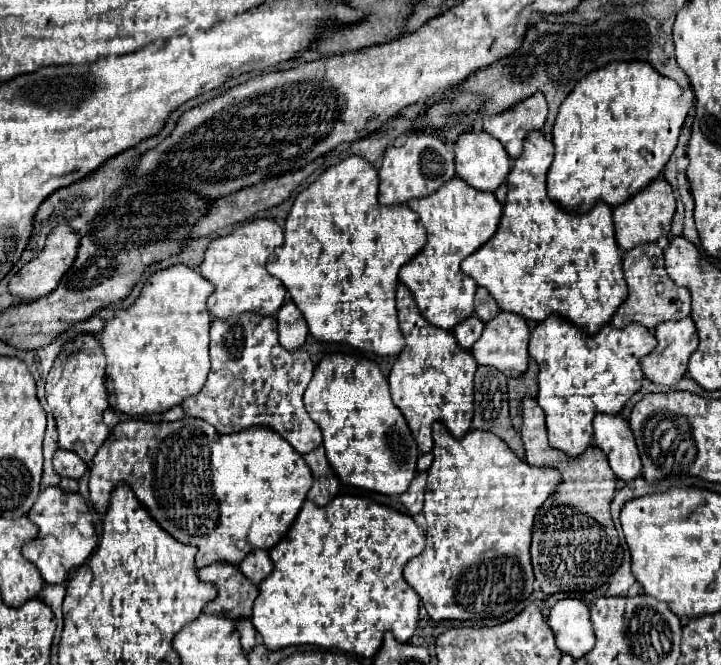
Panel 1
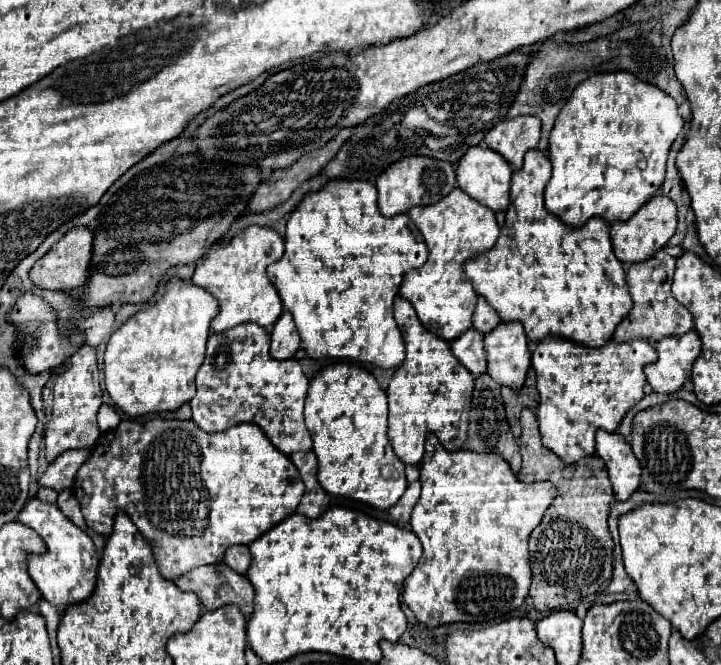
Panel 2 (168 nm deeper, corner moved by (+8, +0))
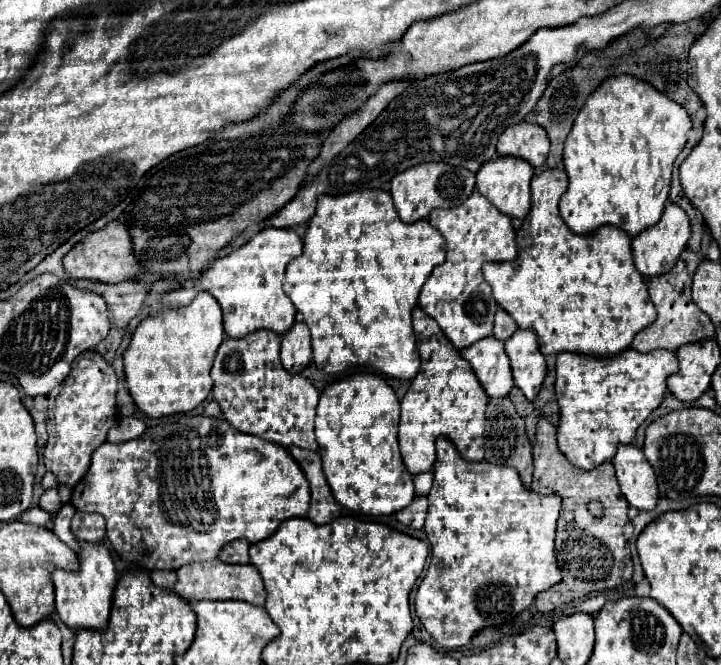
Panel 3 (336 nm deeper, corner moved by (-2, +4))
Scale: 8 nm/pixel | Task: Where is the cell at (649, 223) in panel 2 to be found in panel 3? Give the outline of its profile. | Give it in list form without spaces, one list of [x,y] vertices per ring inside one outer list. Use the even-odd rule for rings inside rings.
[[[668,203],[664,213],[662,213],[662,217],[660,217],[660,221],[654,227],[642,231],[638,237],[632,239],[632,253],[634,253],[636,269],[646,279],[652,279],[652,277],[668,273],[676,265],[680,253],[686,249],[688,239],[690,239],[690,223],[688,223],[686,213],[678,205]]]

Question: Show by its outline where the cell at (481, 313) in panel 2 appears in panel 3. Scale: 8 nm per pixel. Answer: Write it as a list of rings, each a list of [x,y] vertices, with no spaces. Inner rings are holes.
[[[498,309],[496,321],[494,321],[494,337],[500,341],[506,341],[516,329],[518,329],[516,321],[504,309]]]

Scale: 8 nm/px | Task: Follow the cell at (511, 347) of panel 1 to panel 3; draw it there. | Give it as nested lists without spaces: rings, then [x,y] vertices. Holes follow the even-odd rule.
[[[518,329],[516,335],[512,335],[512,339],[506,343],[506,355],[512,363],[516,387],[526,395],[526,399],[532,401],[546,377],[546,359],[538,351],[536,333]]]

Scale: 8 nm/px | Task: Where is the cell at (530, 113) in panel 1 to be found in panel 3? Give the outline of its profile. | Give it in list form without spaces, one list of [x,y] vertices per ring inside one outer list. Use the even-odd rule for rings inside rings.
[[[518,123],[510,125],[498,139],[498,155],[522,157],[534,167],[542,167],[548,155],[548,135],[536,123]]]

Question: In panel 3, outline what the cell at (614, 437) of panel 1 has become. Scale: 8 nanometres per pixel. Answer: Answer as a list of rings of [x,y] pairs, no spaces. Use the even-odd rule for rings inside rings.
[[[620,445],[612,465],[628,503],[640,511],[652,511],[658,503],[658,483],[644,453],[634,445]]]

